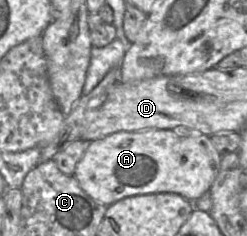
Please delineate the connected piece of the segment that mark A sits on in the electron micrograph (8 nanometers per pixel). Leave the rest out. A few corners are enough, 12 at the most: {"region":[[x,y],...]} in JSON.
{"region":[[184,127],[87,144],[74,177],[104,206],[210,190],[222,155]]}

